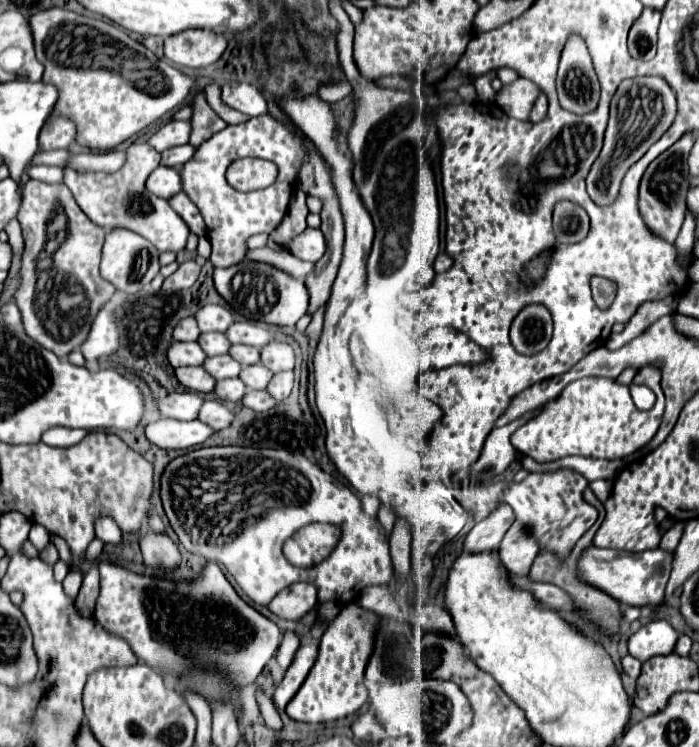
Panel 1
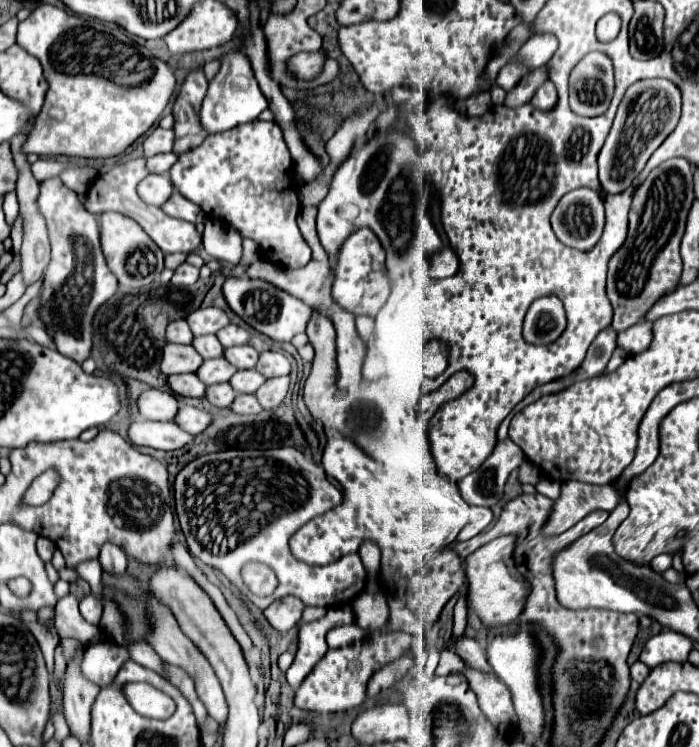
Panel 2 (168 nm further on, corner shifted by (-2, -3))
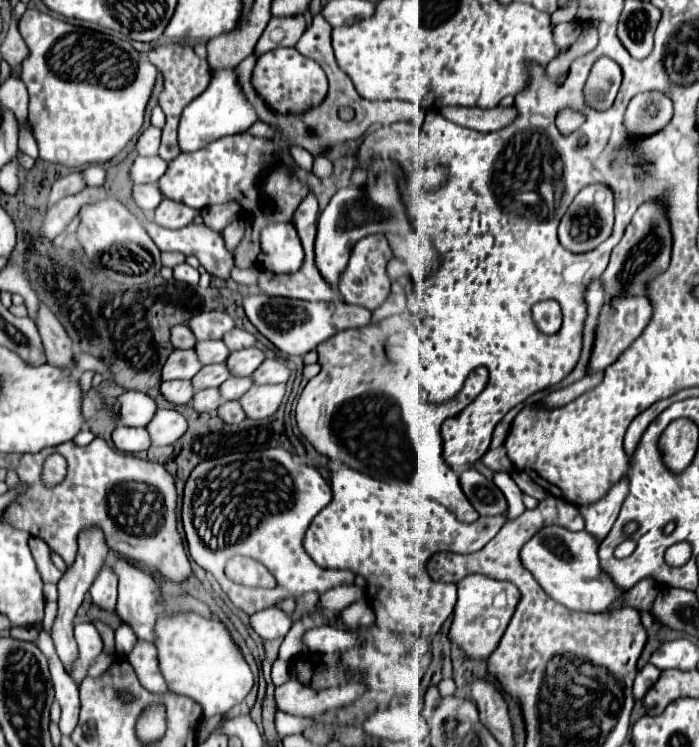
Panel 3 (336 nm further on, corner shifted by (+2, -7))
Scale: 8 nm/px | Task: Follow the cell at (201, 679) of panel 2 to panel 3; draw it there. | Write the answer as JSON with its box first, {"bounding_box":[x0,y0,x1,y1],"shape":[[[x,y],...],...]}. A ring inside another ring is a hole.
{"bounding_box":[112,557,212,641],"shape":[[[118,557],[112,565],[112,571],[116,571],[118,577],[118,605],[116,605],[116,613],[120,615],[120,619],[124,623],[128,623],[138,639],[144,641],[154,641],[154,625],[160,613],[176,613],[176,611],[198,611],[204,615],[212,615],[212,611],[208,609],[208,605],[200,603],[194,597],[170,597],[166,603],[158,603],[158,587],[154,583],[154,579],[138,569],[136,565],[132,565],[130,561],[126,561],[124,557]]]}

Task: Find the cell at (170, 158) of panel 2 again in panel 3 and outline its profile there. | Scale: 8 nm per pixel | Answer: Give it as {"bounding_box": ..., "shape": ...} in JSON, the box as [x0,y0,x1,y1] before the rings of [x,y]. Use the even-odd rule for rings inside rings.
{"bounding_box":[130,157,166,185],"shape":[[[136,157],[130,167],[132,185],[140,183],[156,183],[166,171],[166,161],[160,157]]]}

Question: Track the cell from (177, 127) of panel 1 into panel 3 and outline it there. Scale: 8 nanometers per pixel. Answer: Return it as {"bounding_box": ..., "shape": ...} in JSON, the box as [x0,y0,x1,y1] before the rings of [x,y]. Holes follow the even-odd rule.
{"bounding_box":[136,125,162,155],"shape":[[[150,125],[150,127],[138,137],[138,143],[136,143],[138,155],[158,155],[160,135],[162,135],[162,129]]]}

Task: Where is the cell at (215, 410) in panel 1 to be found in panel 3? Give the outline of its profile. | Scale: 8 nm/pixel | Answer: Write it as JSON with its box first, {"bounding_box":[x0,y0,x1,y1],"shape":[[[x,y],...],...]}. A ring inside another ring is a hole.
{"bounding_box":[146,409,188,447],"shape":[[[158,409],[146,429],[152,439],[152,447],[164,447],[178,441],[186,433],[188,423],[186,417],[174,409]]]}

